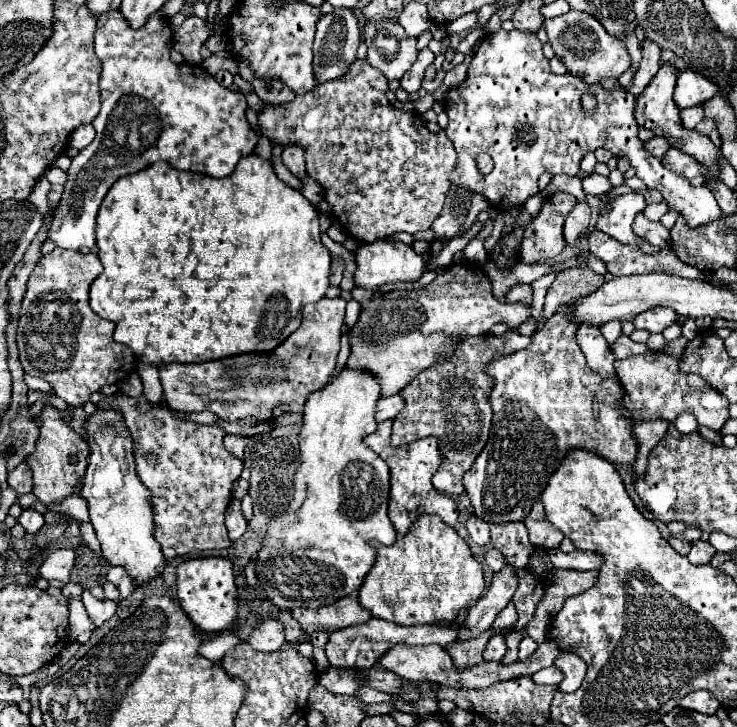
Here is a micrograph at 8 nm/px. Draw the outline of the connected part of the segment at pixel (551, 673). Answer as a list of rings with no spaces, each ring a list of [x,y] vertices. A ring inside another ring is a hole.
[[[548,666],[536,674],[532,674],[532,680],[536,684],[552,684],[552,686],[558,686],[562,682],[562,672],[556,668],[556,666]]]

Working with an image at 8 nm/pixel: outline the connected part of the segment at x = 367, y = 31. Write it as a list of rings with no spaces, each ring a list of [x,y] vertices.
[[[370,20],[364,26],[362,40],[368,46],[368,64],[380,70],[388,80],[400,80],[418,54],[416,38],[410,38],[394,20]]]

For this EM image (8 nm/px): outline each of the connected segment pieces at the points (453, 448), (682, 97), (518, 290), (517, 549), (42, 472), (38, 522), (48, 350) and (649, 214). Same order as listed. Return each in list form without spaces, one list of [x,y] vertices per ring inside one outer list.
[[[510,328],[502,336],[472,336],[462,338],[456,344],[456,350],[450,360],[438,360],[424,372],[420,372],[402,392],[406,406],[394,418],[392,428],[392,446],[404,446],[418,438],[434,436],[440,440],[440,450],[444,454],[444,462],[438,466],[434,474],[434,488],[440,494],[454,494],[460,496],[464,486],[460,484],[464,472],[470,470],[478,454],[482,452],[490,422],[492,422],[492,408],[490,408],[490,390],[492,378],[484,372],[484,366],[498,358],[506,356],[514,350],[522,350],[530,344],[528,336],[522,336],[516,328]]]
[[[684,70],[676,78],[674,102],[680,110],[690,108],[690,106],[700,106],[706,100],[710,100],[712,96],[716,96],[716,90],[718,88],[708,78],[700,76],[698,72]]]
[[[514,286],[508,294],[508,303],[520,302],[524,305],[532,304],[532,288],[530,286]]]
[[[522,522],[516,524],[490,524],[492,546],[506,554],[508,564],[526,566],[532,544],[528,540],[528,530]]]
[[[44,404],[42,412],[40,412],[40,420],[42,420],[40,436],[36,440],[34,452],[26,456],[26,462],[34,474],[32,476],[34,496],[44,504],[52,504],[52,502],[72,496],[76,482],[84,478],[84,472],[88,466],[88,444],[82,440],[80,434],[76,434],[62,420],[62,414],[54,406]]]
[[[26,508],[26,510],[22,512],[22,516],[18,518],[18,522],[24,526],[24,530],[26,530],[26,532],[36,534],[36,532],[44,526],[44,516],[42,516],[42,514],[38,514],[36,510]]]
[[[56,248],[36,264],[20,308],[18,348],[24,372],[46,380],[56,396],[74,408],[84,406],[92,392],[136,370],[132,350],[112,338],[114,324],[96,316],[88,304],[90,284],[100,274],[102,264],[94,252]]]
[[[658,202],[658,204],[650,204],[650,206],[646,206],[644,216],[646,216],[648,220],[660,220],[666,212],[668,212],[668,206],[666,206],[664,202]]]

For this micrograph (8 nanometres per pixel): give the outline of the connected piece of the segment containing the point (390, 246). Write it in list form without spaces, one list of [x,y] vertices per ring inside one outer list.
[[[380,238],[374,242],[360,242],[358,248],[354,250],[354,260],[356,260],[356,272],[354,272],[354,284],[366,290],[378,290],[382,284],[406,280],[414,282],[424,274],[424,258],[414,252],[412,246],[392,240],[392,238]]]

